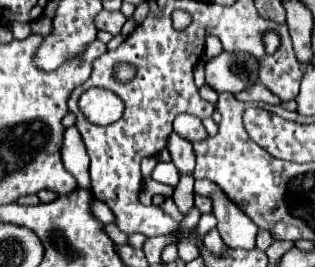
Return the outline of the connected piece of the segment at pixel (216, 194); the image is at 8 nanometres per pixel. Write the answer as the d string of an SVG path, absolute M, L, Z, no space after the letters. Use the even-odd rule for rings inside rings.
M196 180L194 192L212 198L214 216L218 218L216 228L228 248L254 248L258 228L246 218L246 214L242 214L242 210L238 210L232 202L226 202L226 198L222 198L222 190L218 190L218 186L206 180Z

